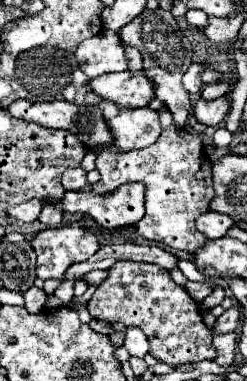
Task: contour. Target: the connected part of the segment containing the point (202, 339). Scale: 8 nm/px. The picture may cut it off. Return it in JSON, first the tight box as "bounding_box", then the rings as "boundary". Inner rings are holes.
{"bounding_box":[87,261,217,365],"boundary":[[[133,261],[115,263],[109,277],[93,293],[87,309],[95,319],[109,323],[121,321],[123,325],[143,329],[149,339],[149,353],[167,365],[185,365],[217,357],[211,345],[213,333],[205,327],[197,303],[171,279],[169,271],[159,269],[159,265]]]}

